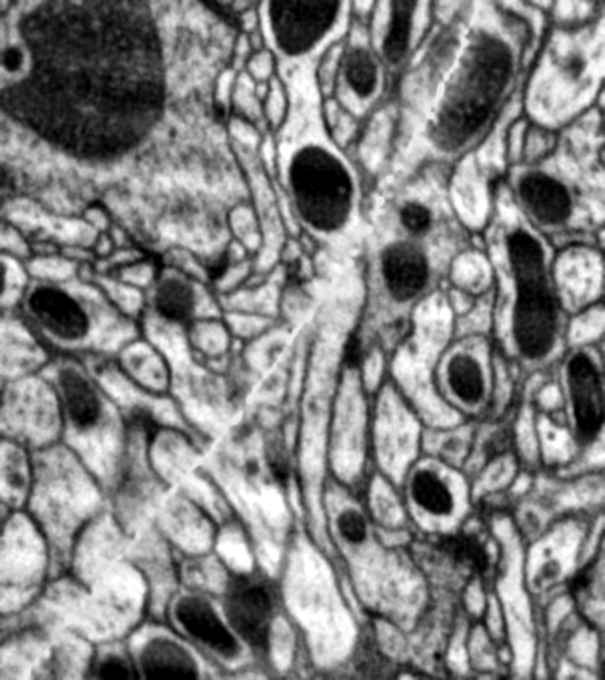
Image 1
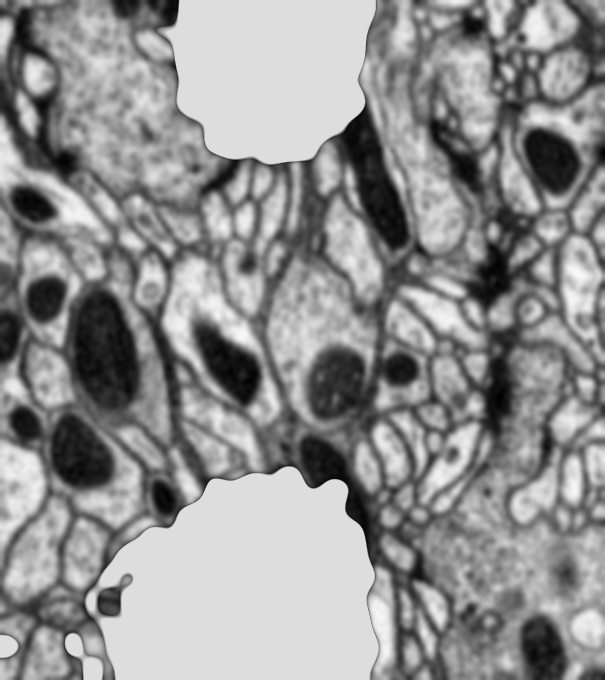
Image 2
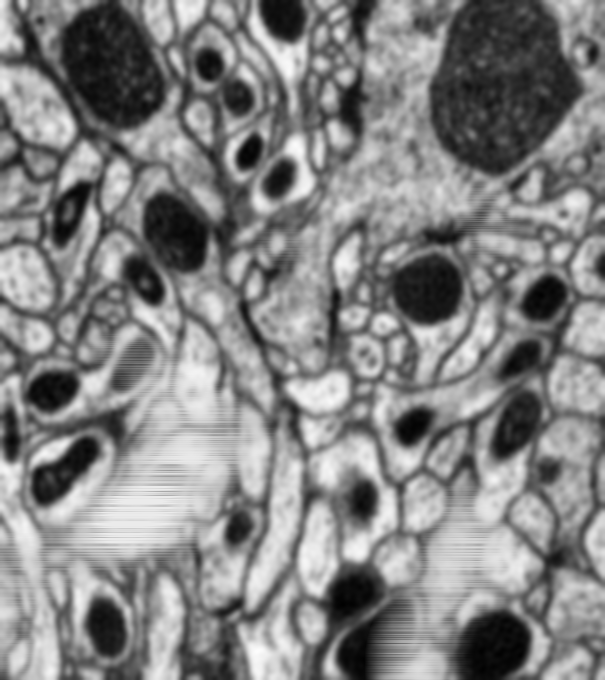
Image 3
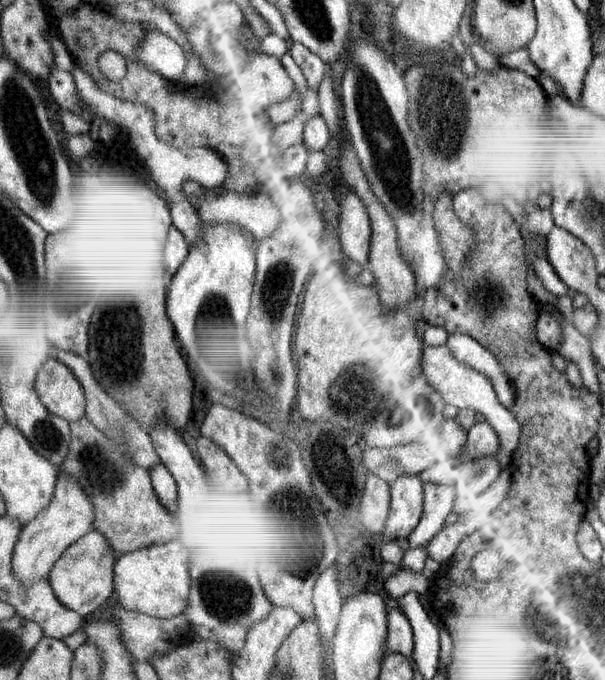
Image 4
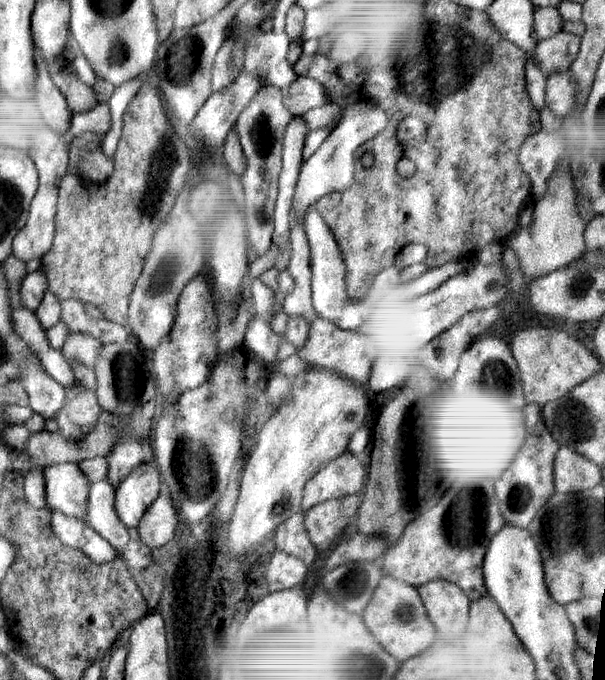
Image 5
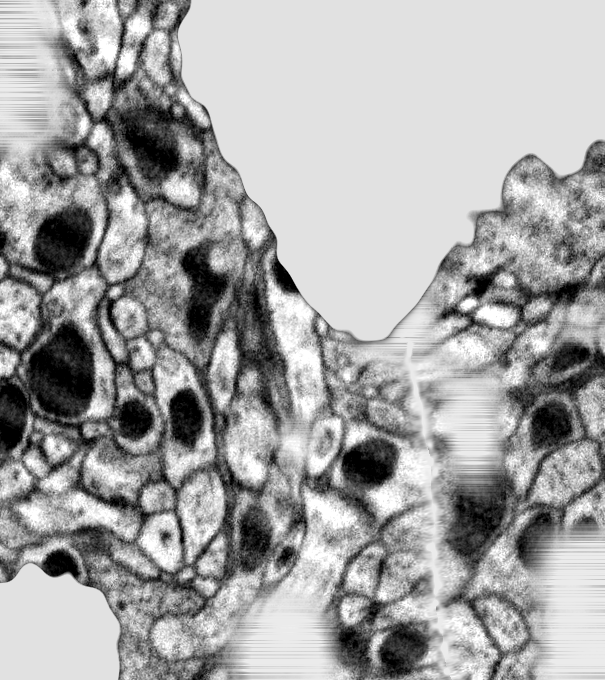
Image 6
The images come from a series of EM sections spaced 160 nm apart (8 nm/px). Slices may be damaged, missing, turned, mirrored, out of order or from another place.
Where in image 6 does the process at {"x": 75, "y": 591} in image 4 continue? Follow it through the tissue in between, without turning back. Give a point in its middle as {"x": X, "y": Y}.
{"x": 505, "y": 624}

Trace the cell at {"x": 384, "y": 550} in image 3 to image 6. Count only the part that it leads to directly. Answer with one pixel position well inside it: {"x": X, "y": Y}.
{"x": 416, "y": 608}

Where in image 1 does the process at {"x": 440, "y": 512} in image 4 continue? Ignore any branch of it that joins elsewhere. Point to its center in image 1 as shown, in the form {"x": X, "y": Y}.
{"x": 412, "y": 369}

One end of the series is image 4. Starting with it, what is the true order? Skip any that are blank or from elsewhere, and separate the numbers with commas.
4, 2, 5, 6, 1, 3

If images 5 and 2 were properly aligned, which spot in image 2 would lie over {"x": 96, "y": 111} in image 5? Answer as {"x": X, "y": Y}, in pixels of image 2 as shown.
{"x": 457, "y": 59}

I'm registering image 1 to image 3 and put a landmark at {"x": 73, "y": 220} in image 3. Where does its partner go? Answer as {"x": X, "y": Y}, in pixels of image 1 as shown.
{"x": 513, "y": 226}

